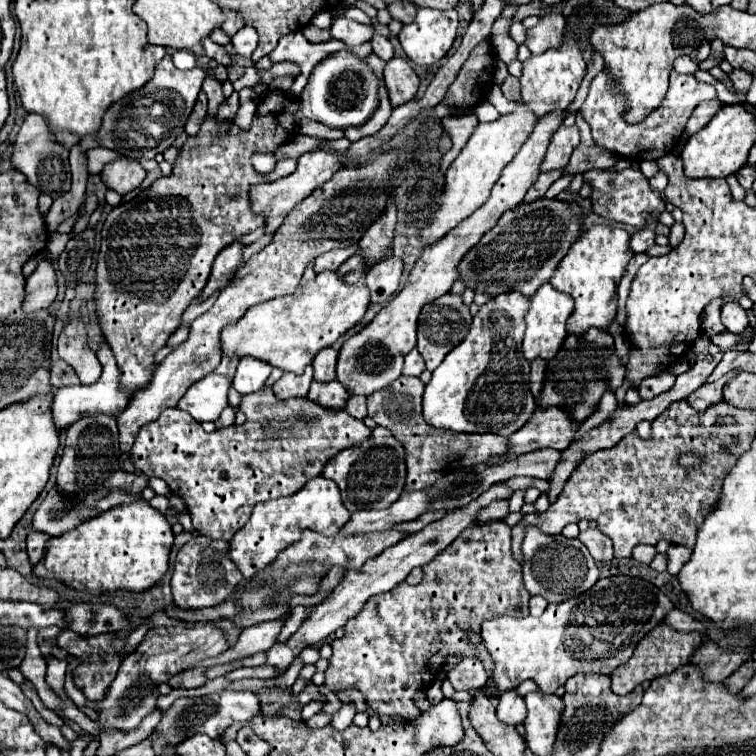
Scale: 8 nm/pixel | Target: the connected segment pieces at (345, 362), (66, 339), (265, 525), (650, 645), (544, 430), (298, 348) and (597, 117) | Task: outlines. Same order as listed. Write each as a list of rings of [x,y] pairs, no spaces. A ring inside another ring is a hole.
[[[561,109],[551,111],[539,119],[539,123],[535,125],[529,139],[521,145],[519,153],[501,171],[501,177],[493,185],[489,199],[477,211],[473,211],[467,219],[463,219],[455,229],[451,229],[449,235],[441,237],[431,247],[425,247],[425,251],[417,259],[401,293],[397,297],[393,297],[367,327],[363,327],[357,335],[349,337],[343,343],[343,347],[339,351],[339,359],[337,359],[337,379],[345,385],[345,389],[351,395],[365,395],[367,397],[401,377],[403,357],[415,347],[417,317],[421,313],[421,307],[425,303],[445,295],[451,289],[453,281],[457,279],[457,263],[461,261],[461,257],[481,239],[481,235],[485,231],[489,231],[497,223],[497,219],[507,209],[513,209],[523,201],[525,191],[535,183],[537,175],[541,173],[541,161],[545,157],[545,151],[551,143],[553,133],[563,123],[563,119],[565,119],[565,111],[561,111]]]
[[[73,319],[59,335],[59,357],[65,359],[79,375],[83,385],[93,385],[101,377],[101,363],[87,347],[87,333],[81,319]]]
[[[317,475],[305,483],[297,493],[289,497],[271,499],[265,503],[257,503],[253,507],[251,519],[235,533],[231,539],[231,559],[239,565],[245,579],[251,579],[259,569],[267,567],[277,551],[285,549],[293,541],[293,529],[313,529],[323,535],[335,535],[347,521],[351,513],[341,503],[339,487],[331,479]]]
[[[661,623],[657,629],[653,629],[649,635],[645,635],[645,639],[641,639],[633,657],[625,665],[617,667],[617,671],[611,675],[611,689],[617,695],[631,693],[643,681],[649,681],[649,679],[655,679],[659,675],[671,673],[673,669],[689,663],[699,645],[701,645],[701,633],[697,633],[697,631],[681,633],[681,631],[675,631],[673,627]]]
[[[537,409],[533,413],[533,417],[525,423],[525,427],[521,427],[513,435],[509,435],[507,453],[491,455],[485,461],[485,465],[491,467],[491,465],[499,465],[509,459],[517,459],[519,455],[533,451],[533,449],[543,449],[543,447],[565,449],[571,443],[575,429],[577,427],[573,427],[573,423],[569,423],[565,419],[565,415],[561,415],[561,411]]]
[[[321,271],[315,279],[299,285],[295,293],[251,307],[235,325],[225,327],[221,347],[227,355],[253,355],[273,367],[299,375],[317,351],[333,345],[345,331],[361,321],[369,305],[367,285],[347,285],[337,271]]]
[[[673,69],[669,91],[663,97],[661,105],[657,109],[653,109],[643,121],[629,123],[625,119],[627,99],[625,99],[623,89],[619,87],[617,77],[613,77],[609,71],[601,71],[591,81],[589,95],[587,95],[583,107],[579,109],[579,115],[591,125],[595,145],[609,149],[617,157],[623,157],[629,161],[637,161],[637,163],[639,161],[657,161],[673,149],[675,141],[681,137],[681,133],[685,129],[689,115],[693,113],[693,109],[701,101],[709,101],[709,99],[715,99],[715,87],[713,85],[699,83],[693,75],[683,75],[683,73],[677,73]]]

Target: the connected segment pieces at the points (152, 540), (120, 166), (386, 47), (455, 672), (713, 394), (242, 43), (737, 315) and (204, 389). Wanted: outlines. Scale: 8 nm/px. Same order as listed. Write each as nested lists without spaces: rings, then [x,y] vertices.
[[[139,497],[129,505],[119,505],[97,517],[91,517],[59,537],[51,537],[41,559],[41,565],[45,565],[47,573],[39,575],[63,581],[73,589],[85,587],[91,595],[97,595],[103,589],[145,591],[161,581],[167,573],[171,545],[171,523],[163,513]]]
[[[119,159],[105,165],[101,171],[103,183],[119,195],[127,195],[137,189],[143,183],[145,175],[147,173],[137,159]]]
[[[375,31],[373,37],[371,37],[371,45],[373,45],[373,53],[377,57],[381,57],[383,61],[389,61],[393,57],[393,47],[391,47],[391,41],[387,37],[383,37],[381,33]]]
[[[463,659],[447,671],[447,679],[457,691],[477,691],[487,683],[487,673],[479,659]]]
[[[731,371],[727,375],[723,375],[721,379],[713,381],[713,383],[705,383],[701,385],[697,391],[693,391],[693,395],[689,395],[689,403],[693,403],[693,407],[697,407],[697,411],[705,411],[705,407],[719,403],[723,399],[723,387],[729,379],[733,379],[737,375],[737,371]]]
[[[245,25],[243,29],[237,31],[237,35],[233,35],[231,45],[233,45],[233,49],[235,49],[237,55],[251,57],[253,51],[255,51],[255,47],[257,47],[257,31],[253,27]]]
[[[731,301],[731,303],[723,305],[721,321],[727,327],[727,331],[731,331],[731,333],[743,333],[749,327],[747,311],[737,301]]]
[[[209,373],[207,377],[199,379],[189,387],[189,391],[177,403],[177,407],[193,415],[193,419],[197,419],[199,423],[215,421],[221,415],[221,411],[229,405],[227,403],[229,389],[231,379],[227,375]]]

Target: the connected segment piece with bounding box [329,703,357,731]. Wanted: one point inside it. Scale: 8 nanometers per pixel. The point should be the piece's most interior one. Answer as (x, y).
(342, 719)

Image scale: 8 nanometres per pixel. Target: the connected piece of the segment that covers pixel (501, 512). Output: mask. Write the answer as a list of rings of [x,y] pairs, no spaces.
[[[501,499],[501,501],[493,501],[489,507],[483,507],[477,513],[475,523],[477,525],[483,525],[483,523],[491,523],[491,521],[505,519],[507,515],[509,515],[509,501],[507,499]]]

